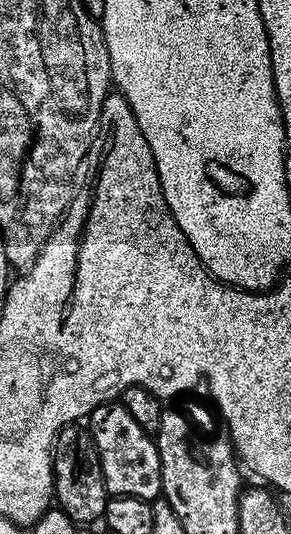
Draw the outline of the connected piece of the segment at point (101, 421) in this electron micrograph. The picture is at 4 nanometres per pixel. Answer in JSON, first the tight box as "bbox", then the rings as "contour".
{"bbox":[86,402,162,502],"contour":[[[109,402],[98,406],[86,418],[86,427],[94,438],[109,496],[133,496],[151,502],[161,495],[162,466],[158,446],[155,439],[134,422],[124,404]]]}

